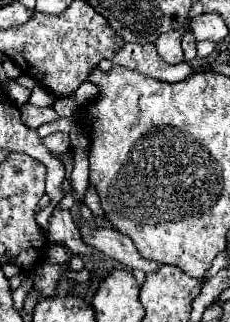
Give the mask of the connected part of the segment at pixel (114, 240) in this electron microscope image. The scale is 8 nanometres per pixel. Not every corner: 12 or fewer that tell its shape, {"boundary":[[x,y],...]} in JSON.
{"boundary":[[79,227],[89,245],[129,269],[145,273],[157,261],[143,259],[117,229]]}

